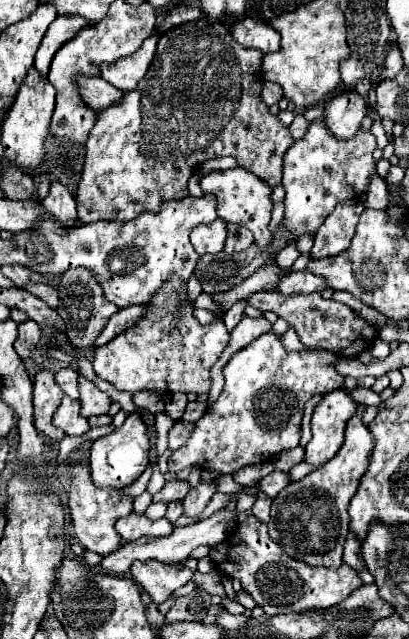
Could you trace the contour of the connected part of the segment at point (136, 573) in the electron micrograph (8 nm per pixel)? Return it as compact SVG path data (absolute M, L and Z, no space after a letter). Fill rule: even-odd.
M145 560L131 566L131 576L155 604L161 604L177 588L185 586L193 572L183 564L161 564L157 560Z

